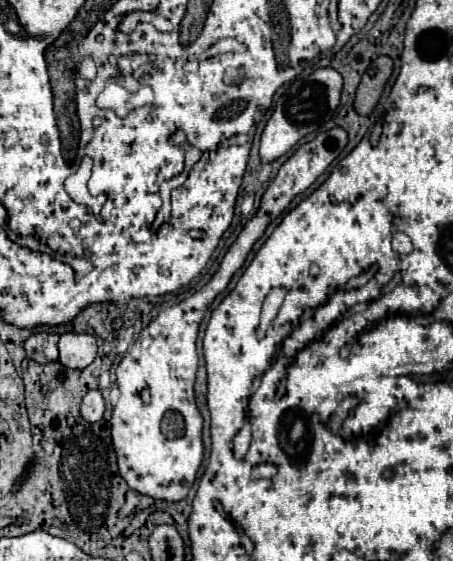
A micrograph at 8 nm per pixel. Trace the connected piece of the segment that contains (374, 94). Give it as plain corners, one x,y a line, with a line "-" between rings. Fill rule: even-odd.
382,55
378,57
370,69
362,75
362,81
356,89
356,101
354,101
354,109
358,115
370,115
372,109
376,107
382,89
386,85
386,81
392,75
392,59

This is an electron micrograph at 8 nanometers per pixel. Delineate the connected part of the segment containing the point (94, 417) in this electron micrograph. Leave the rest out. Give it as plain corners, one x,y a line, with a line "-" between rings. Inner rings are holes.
88,391
82,399
82,405
80,405
80,415
86,423
96,423
102,419
104,415
104,399
100,395
100,391

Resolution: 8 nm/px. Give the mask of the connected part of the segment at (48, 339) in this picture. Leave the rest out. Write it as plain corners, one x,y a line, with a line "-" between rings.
34,333
24,349
26,349
26,357
44,365
44,363
50,363
50,361
56,361
58,359
58,335
56,333

